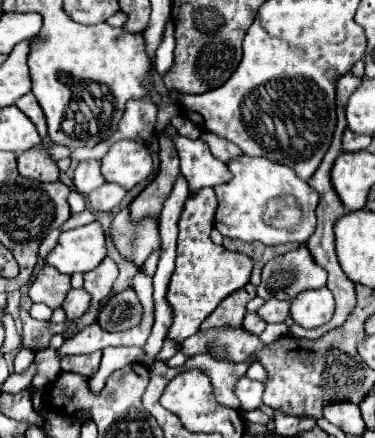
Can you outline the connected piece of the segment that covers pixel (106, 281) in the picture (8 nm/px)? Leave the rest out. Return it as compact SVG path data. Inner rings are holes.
M105 257L97 269L85 273L85 289L87 289L87 291L91 293L91 297L93 297L93 301L91 301L91 305L93 305L91 311L93 311L93 313L95 313L97 303L111 293L113 283L115 283L115 279L117 279L117 273L119 273L119 271L117 271L117 265L115 265L113 259L109 259L109 257Z

